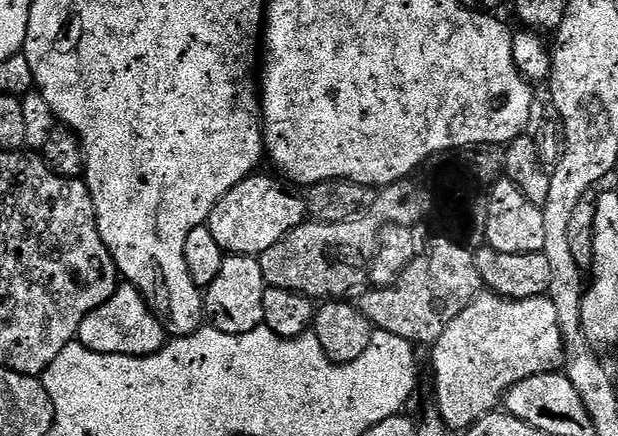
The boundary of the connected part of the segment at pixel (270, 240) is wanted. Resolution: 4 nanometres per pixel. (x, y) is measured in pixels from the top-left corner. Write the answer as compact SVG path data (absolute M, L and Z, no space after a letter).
M252 175L237 183L237 187L226 193L209 215L206 227L213 231L213 239L221 243L224 254L258 257L308 220L307 198L294 184L278 176L259 176Z

